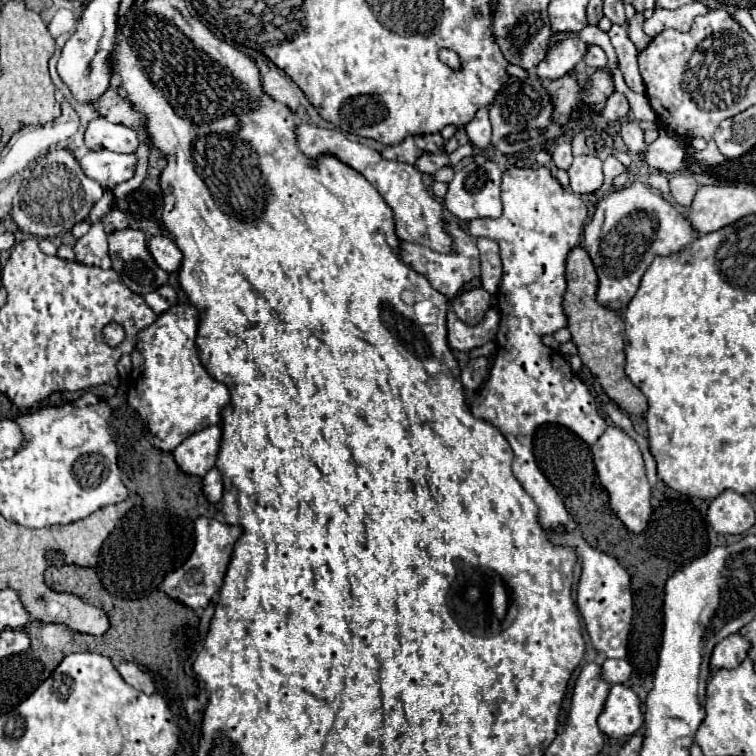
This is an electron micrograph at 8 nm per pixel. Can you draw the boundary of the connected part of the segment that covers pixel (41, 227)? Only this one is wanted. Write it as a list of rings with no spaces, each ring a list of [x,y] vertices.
[[[54,148],[36,162],[30,176],[22,182],[20,192],[12,200],[12,220],[20,230],[42,238],[54,238],[60,232],[72,230],[72,226],[84,220],[94,204],[102,198],[104,188],[80,170],[80,162],[72,150]]]

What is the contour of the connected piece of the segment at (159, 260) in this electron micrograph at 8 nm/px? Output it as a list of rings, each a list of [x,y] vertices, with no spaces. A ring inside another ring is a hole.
[[[154,236],[148,242],[148,250],[154,256],[156,264],[166,272],[178,272],[182,266],[182,252],[170,236]]]

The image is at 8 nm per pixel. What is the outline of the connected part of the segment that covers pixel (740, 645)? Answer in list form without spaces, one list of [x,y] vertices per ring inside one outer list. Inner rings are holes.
[[[730,634],[722,642],[716,644],[710,666],[712,668],[736,668],[746,656],[748,656],[748,646],[750,642],[742,634]]]

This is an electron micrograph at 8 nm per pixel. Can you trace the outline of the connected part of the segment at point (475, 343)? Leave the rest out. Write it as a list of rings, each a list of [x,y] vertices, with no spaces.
[[[452,308],[448,310],[448,344],[454,350],[468,352],[472,348],[482,346],[488,340],[494,340],[498,330],[498,312],[490,308],[484,316],[484,320],[476,326],[468,326],[456,318]]]

